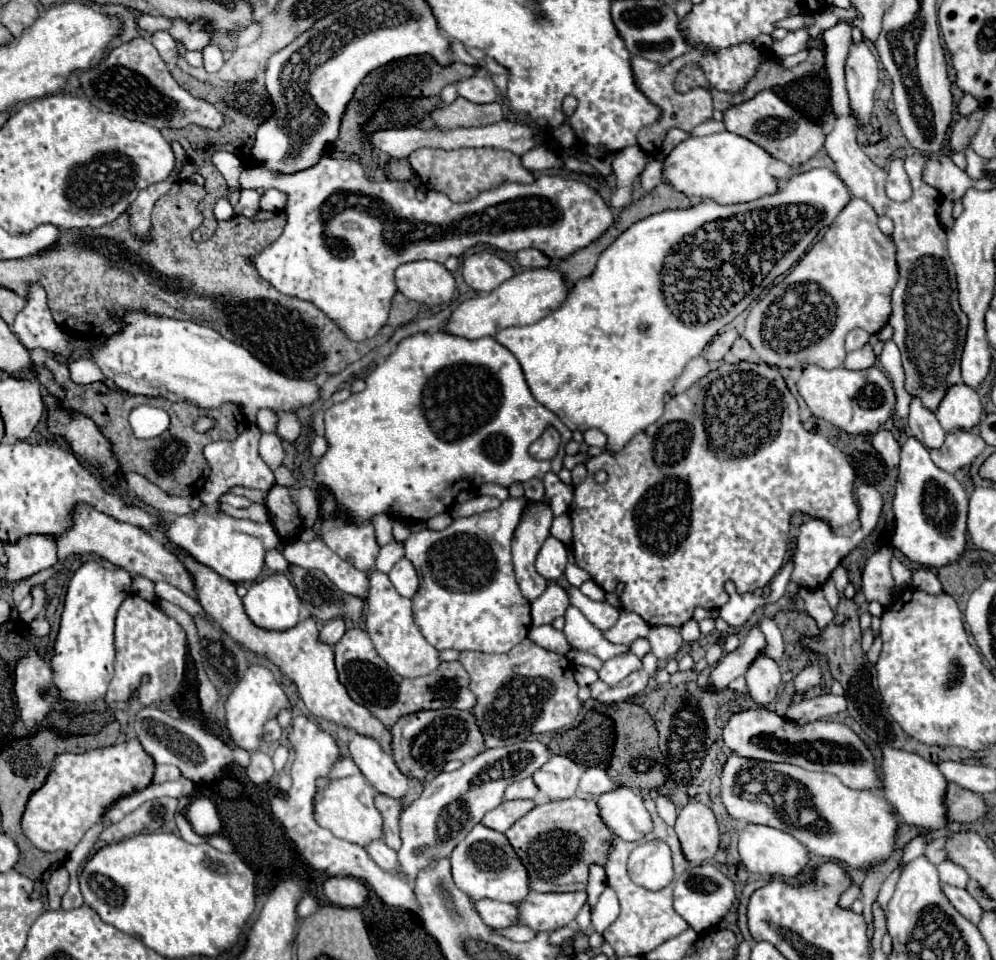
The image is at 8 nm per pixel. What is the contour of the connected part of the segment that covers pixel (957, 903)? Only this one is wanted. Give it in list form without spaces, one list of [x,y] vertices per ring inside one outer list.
[[[942,884],[942,892],[944,892],[944,896],[950,900],[950,904],[952,904],[964,918],[968,918],[970,922],[978,924],[978,920],[980,920],[980,904],[968,894],[966,888],[956,888],[956,886]]]

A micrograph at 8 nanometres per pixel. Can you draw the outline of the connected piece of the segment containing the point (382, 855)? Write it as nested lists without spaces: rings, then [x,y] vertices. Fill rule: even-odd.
[[[380,840],[380,842],[370,842],[370,844],[366,846],[366,852],[368,852],[368,856],[370,856],[382,870],[386,870],[386,872],[390,872],[390,874],[396,874],[396,868],[398,868],[396,852],[394,852],[392,848],[388,848],[388,846],[384,844],[384,840]]]

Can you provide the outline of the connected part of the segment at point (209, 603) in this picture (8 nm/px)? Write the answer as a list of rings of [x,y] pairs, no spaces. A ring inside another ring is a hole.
[[[170,544],[172,554],[178,556],[178,560],[186,566],[186,570],[192,574],[194,586],[196,586],[196,596],[198,602],[202,604],[202,608],[206,610],[206,614],[210,618],[214,618],[214,622],[236,642],[240,642],[242,646],[246,646],[248,650],[264,656],[268,662],[272,662],[274,666],[278,666],[278,670],[282,672],[284,678],[292,680],[298,688],[300,698],[304,700],[306,708],[318,716],[318,718],[326,718],[330,722],[342,724],[358,734],[366,734],[376,738],[382,748],[386,752],[390,752],[390,732],[384,724],[380,724],[364,706],[356,704],[346,688],[338,682],[338,674],[334,668],[334,650],[328,644],[322,644],[318,640],[318,626],[314,622],[314,618],[306,618],[300,620],[296,626],[292,626],[292,630],[260,630],[260,626],[256,626],[242,604],[242,598],[236,594],[236,584],[228,582],[226,578],[220,578],[220,574],[216,574],[214,570],[208,570],[208,566],[200,566],[200,562],[196,562],[194,558],[188,558],[188,554],[184,554],[184,550],[176,550],[176,546]]]

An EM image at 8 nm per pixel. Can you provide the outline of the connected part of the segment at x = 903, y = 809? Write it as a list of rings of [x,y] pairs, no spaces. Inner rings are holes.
[[[876,742],[882,750],[882,782],[886,800],[894,806],[894,810],[900,814],[900,818],[906,824],[922,826],[926,830],[938,830],[946,824],[946,806],[944,806],[944,792],[946,792],[946,778],[940,774],[940,770],[924,760],[918,754],[896,750],[890,746],[884,746],[882,742]]]

